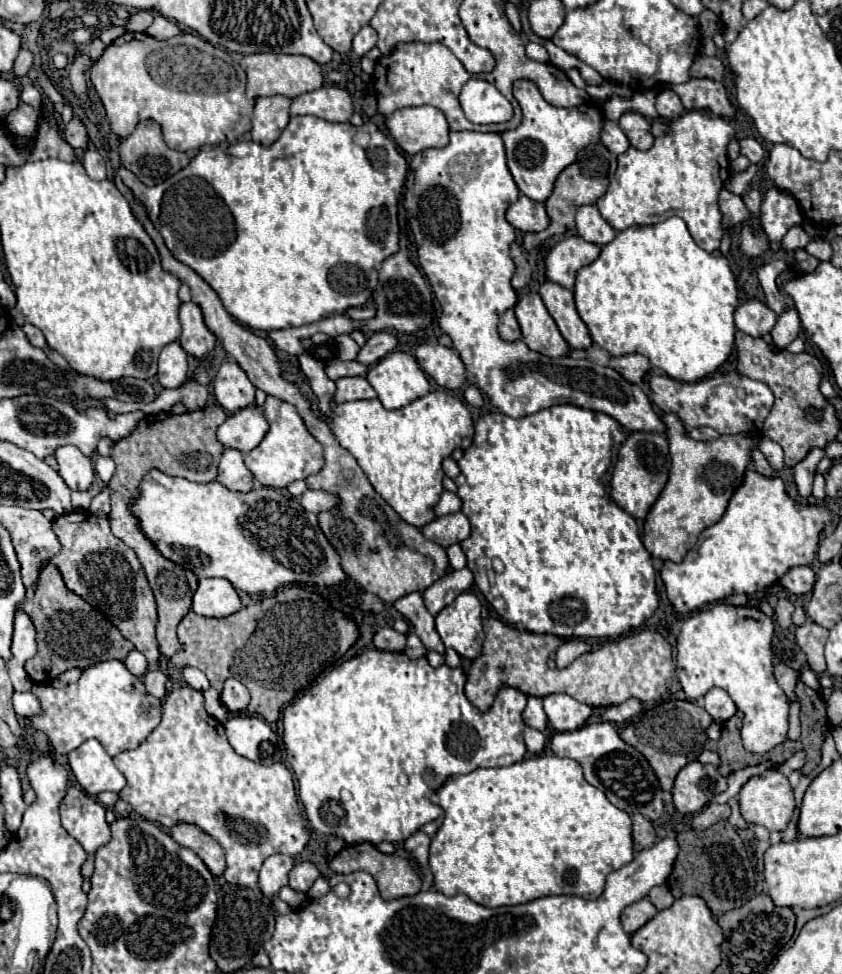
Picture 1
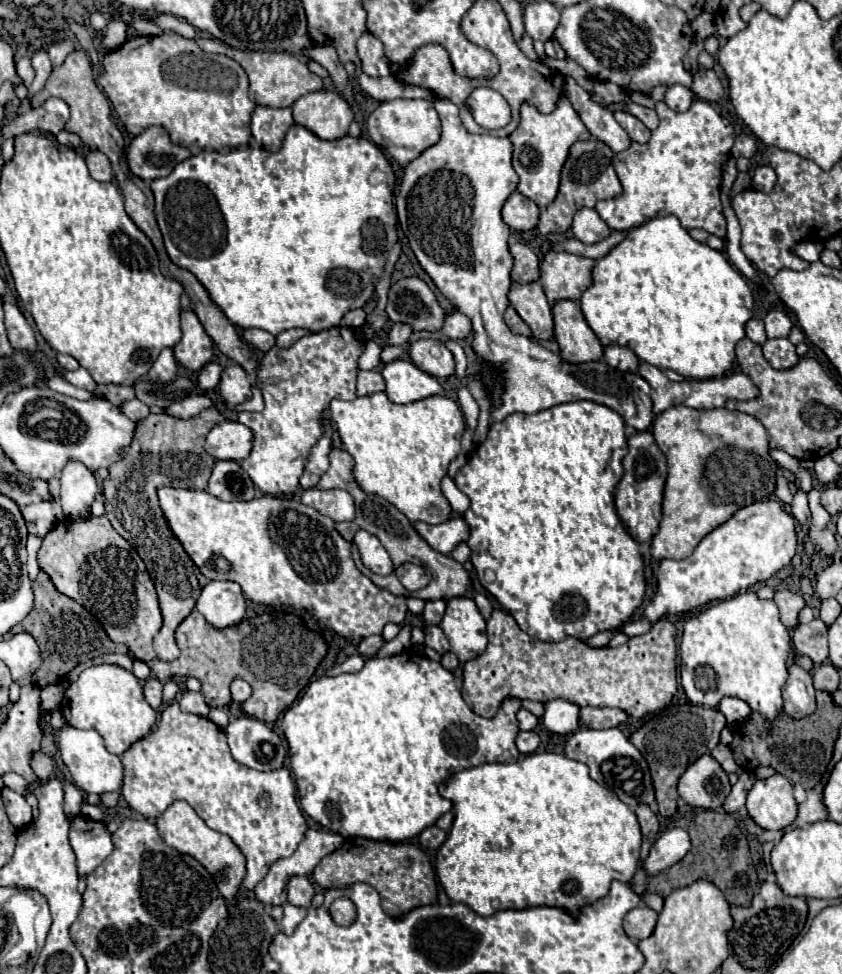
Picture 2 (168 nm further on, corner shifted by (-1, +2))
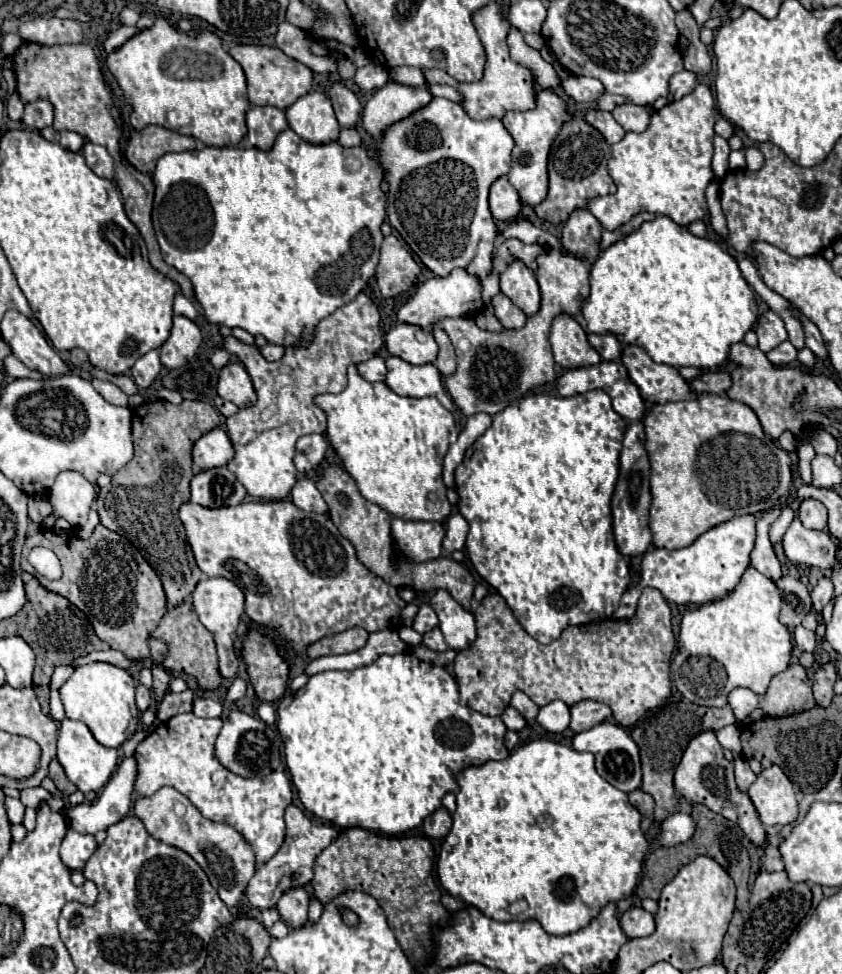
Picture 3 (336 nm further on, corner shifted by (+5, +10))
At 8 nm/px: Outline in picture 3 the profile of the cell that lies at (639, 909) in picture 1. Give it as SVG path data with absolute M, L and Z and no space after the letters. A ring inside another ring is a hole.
M630 907L620 917L620 927L630 939L652 935L654 933L654 915L644 911L642 907Z

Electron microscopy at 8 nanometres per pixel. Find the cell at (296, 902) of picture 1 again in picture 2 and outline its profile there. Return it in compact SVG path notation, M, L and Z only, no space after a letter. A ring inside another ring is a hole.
M286 903L286 905L284 905L284 917L282 917L282 921L278 923L278 927L280 927L282 933L292 933L292 929L296 929L296 925L298 925L304 917L306 917L306 909L294 907L294 905Z

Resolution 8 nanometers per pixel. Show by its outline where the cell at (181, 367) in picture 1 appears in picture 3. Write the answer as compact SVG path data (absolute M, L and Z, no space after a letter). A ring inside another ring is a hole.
M152 349L152 351L148 351L146 355L142 355L142 357L134 363L134 367L132 367L132 379L134 379L134 383L136 383L138 387L146 389L146 387L158 377L160 369L162 369L160 355L158 355L156 349Z

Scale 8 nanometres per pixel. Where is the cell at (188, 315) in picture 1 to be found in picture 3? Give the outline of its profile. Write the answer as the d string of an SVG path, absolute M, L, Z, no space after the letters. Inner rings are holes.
M174 317L174 325L170 337L160 347L160 361L168 369L176 369L186 365L198 351L202 343L202 333L194 321L188 317Z

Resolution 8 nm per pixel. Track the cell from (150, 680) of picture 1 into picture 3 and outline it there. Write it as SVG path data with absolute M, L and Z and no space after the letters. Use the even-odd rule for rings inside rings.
M138 685L136 687L136 705L138 705L138 709L146 711L150 703L152 703L152 691L144 685Z

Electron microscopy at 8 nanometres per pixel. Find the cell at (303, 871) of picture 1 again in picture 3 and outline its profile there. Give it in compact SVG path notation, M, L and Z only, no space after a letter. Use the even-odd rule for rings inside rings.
M290 887L284 891L284 895L280 897L276 909L280 911L280 917L288 923L288 925L304 925L306 923L306 911L308 911L308 901L310 895L306 893L304 887Z

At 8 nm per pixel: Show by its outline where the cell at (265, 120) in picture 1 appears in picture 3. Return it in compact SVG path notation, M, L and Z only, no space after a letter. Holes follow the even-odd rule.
M264 105L264 107L250 107L246 113L246 125L248 125L248 141L250 145L270 151L274 145L276 135L288 127L286 115L282 109Z

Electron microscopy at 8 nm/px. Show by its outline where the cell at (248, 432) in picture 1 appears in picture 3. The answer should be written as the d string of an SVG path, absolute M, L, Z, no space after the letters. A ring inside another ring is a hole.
M216 427L208 433L204 433L196 443L194 443L194 467L196 469L212 469L218 465L226 465L234 457L234 445L230 441L230 435Z

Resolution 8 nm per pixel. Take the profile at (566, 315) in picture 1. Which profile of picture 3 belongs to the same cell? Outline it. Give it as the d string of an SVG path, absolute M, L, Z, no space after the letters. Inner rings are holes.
M560 313L554 317L550 329L550 345L554 361L560 367L572 369L578 365L596 365L598 361L602 361L596 349L588 343L586 331L568 313Z

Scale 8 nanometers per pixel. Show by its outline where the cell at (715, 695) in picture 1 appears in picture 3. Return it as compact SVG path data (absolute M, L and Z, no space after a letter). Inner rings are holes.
M738 687L738 689L730 691L730 695L728 695L728 705L732 707L732 711L736 715L736 721L744 721L756 709L758 701L760 701L760 697L754 695L750 689Z

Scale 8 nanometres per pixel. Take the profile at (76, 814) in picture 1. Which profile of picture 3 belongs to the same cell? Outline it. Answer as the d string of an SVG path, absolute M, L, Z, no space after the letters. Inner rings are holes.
M68 827L62 847L60 847L60 857L66 867L70 867L72 871L76 871L76 869L80 871L80 869L84 869L86 861L92 857L96 847L98 847L98 843L96 843L94 835L84 835L84 833L78 833L76 829Z

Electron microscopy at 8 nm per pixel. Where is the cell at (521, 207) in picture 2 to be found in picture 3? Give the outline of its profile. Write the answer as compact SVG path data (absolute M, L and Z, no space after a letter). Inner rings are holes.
M502 175L490 187L490 211L500 221L514 219L522 209L518 191L508 183L508 177Z

